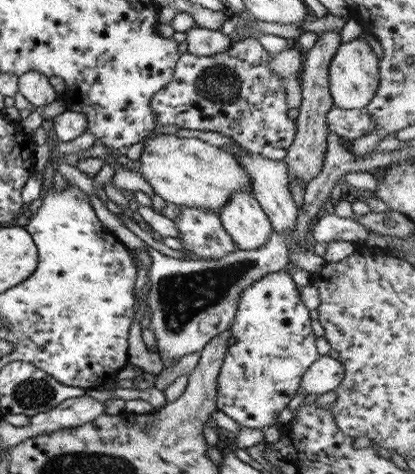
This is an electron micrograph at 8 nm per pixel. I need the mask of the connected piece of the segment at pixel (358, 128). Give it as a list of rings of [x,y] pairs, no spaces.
[[[330,107],[326,113],[326,128],[341,140],[356,140],[376,133],[376,124],[366,109],[338,109]]]

